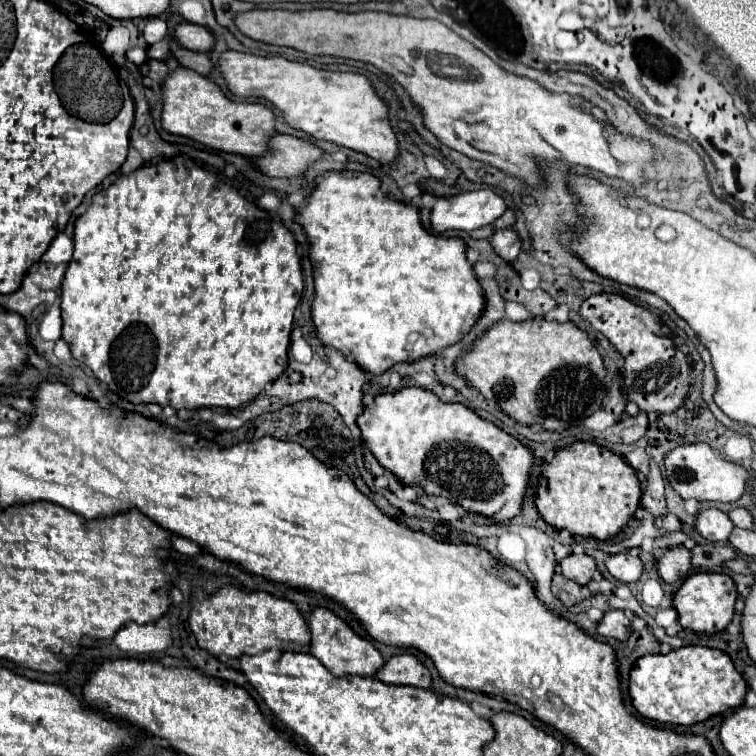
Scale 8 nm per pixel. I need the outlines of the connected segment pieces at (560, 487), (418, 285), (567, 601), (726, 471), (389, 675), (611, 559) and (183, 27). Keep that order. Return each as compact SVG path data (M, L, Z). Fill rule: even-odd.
M573 442L557 450L553 460L545 462L541 476L547 482L543 492L539 492L539 486L535 488L539 516L553 528L565 528L573 536L607 540L619 534L639 508L641 486L635 470L621 456L595 442Z
M325 172L315 178L315 190L307 196L307 204L295 212L295 222L303 226L307 240L309 240L309 260L313 264L313 278L315 278L315 298L311 304L311 320L315 324L317 338L325 344L331 346L339 352L345 354L345 358L353 360L359 368L373 372L373 374L383 374L397 362L413 362L417 358L423 358L431 352L443 350L455 342L459 342L471 326L477 322L477 318L483 312L485 300L483 300L483 290L475 278L473 266L465 258L465 242L461 238L443 238L443 236L433 236L429 234L421 222L419 222L419 212L415 206L407 202L397 202L387 198L381 192L381 184L373 174L363 174L363 172Z
M555 574L553 576L553 586L551 586L551 592L565 604L565 606L575 606L583 600L581 596L581 586L561 574Z
M705 442L681 444L665 454L665 478L671 488L683 498L713 500L713 502L735 502L745 490L747 472L743 466L719 458L713 448Z
M393 656L377 672L377 680L395 686L415 686L429 690L431 674L415 656Z
M617 552L617 554L609 554L605 558L605 566L609 570L609 574L617 580L617 582L625 582L625 584L633 584L641 578L643 574L643 564L639 560L639 556L629 554L629 552Z
M181 22L173 28L173 36L183 48L193 52L209 52L213 48L213 36L205 26Z

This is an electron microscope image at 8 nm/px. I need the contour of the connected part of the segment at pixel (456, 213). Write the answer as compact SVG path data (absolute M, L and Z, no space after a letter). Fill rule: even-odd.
M473 190L463 192L457 196L443 196L437 198L431 206L431 228L435 232L445 230L477 230L481 226L493 224L503 212L507 210L507 204L501 196L497 196L493 190Z

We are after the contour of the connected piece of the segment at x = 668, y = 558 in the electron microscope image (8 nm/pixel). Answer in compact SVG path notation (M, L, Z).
M685 546L667 548L665 554L655 560L655 568L657 568L657 574L661 576L661 580L667 584L687 578L689 570L691 570L689 550Z

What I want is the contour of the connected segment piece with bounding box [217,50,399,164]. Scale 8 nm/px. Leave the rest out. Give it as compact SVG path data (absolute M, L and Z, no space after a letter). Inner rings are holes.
M235 50L223 52L217 66L231 94L241 98L265 98L283 114L285 124L315 140L327 140L363 152L383 164L389 164L399 156L395 132L387 120L389 106L375 94L371 82L363 74L325 72L279 56L265 58Z

